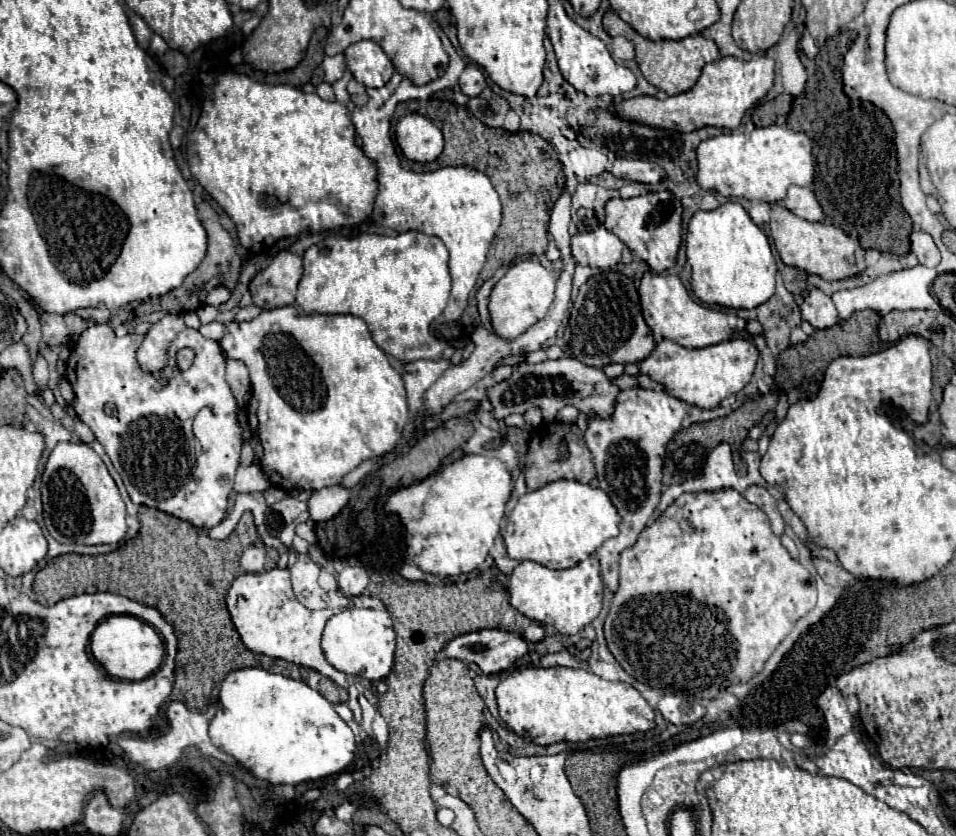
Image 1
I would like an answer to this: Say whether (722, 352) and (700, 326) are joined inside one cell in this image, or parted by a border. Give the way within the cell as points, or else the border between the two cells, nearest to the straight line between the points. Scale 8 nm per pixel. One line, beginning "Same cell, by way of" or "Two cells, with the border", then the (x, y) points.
Two cells, with the border (663, 338), (670, 339), (686, 348), (701, 348), (707, 347), (707, 345), (717, 345), (717, 343), (731, 340), (737, 336)

